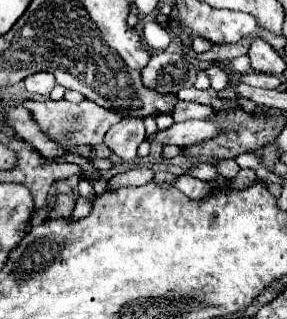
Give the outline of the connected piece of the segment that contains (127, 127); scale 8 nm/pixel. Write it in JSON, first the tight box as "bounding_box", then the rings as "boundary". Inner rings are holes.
{"bounding_box":[104,119,146,159],"boundary":[[[122,119],[104,137],[108,149],[112,149],[120,159],[135,159],[137,149],[145,140],[146,131],[140,119]]]}

